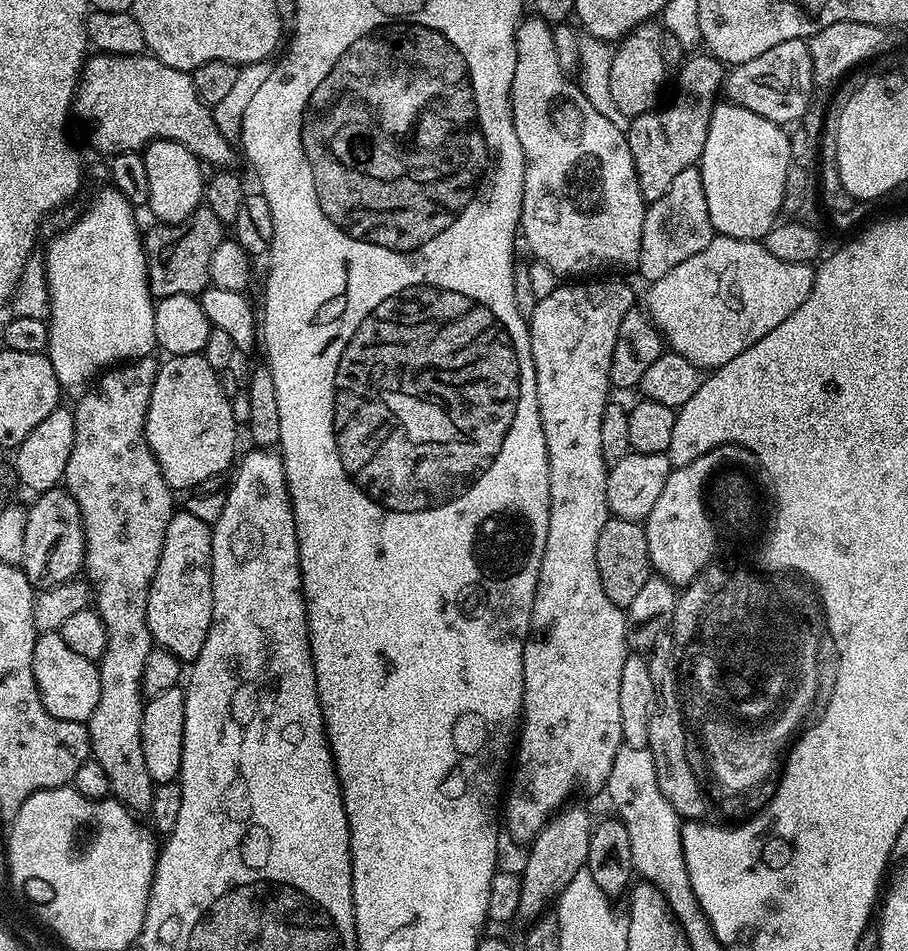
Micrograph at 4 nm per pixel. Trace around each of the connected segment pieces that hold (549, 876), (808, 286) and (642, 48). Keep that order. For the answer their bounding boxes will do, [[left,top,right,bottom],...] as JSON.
[[518,802,593,922],[646,234,813,370],[610,22,666,116]]

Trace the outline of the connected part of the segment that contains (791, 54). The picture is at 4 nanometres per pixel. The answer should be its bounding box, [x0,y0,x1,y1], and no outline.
[726,40,814,126]

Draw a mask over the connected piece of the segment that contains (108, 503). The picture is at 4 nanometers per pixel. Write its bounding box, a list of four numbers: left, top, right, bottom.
[63,358,174,813]

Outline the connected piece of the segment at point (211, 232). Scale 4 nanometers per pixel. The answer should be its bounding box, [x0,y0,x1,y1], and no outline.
[147,206,226,298]

